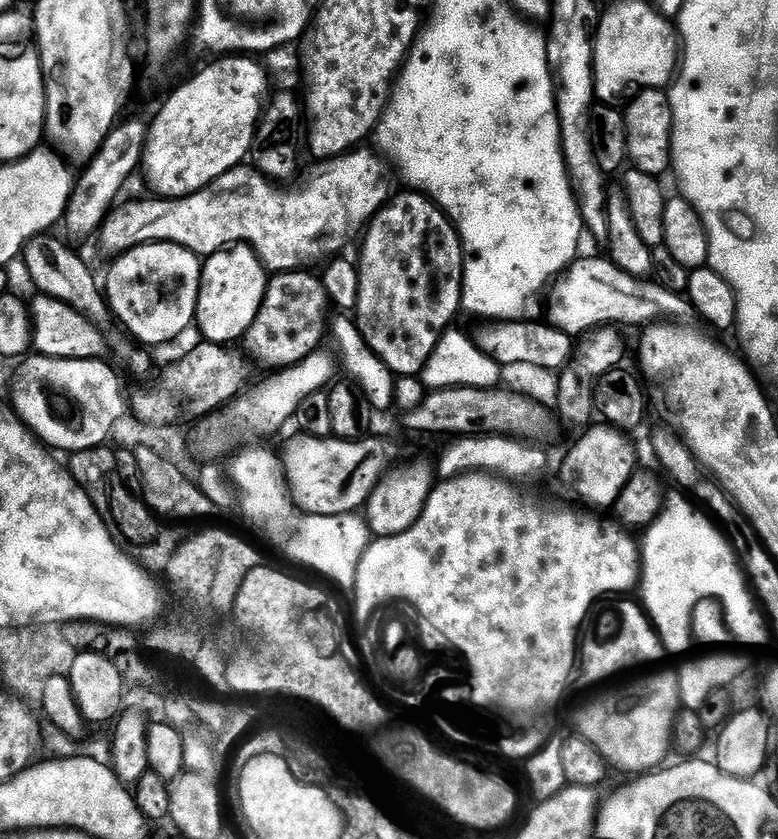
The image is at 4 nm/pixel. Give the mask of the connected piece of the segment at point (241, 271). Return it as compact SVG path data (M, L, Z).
M247 246L225 248L203 261L200 270L200 293L194 324L209 344L235 345L243 341L264 301L269 273Z

